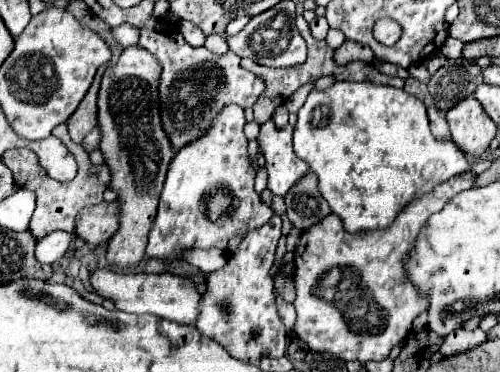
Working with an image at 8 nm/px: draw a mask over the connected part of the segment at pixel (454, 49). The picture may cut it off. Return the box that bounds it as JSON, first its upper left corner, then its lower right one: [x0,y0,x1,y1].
[440,37,462,59]

